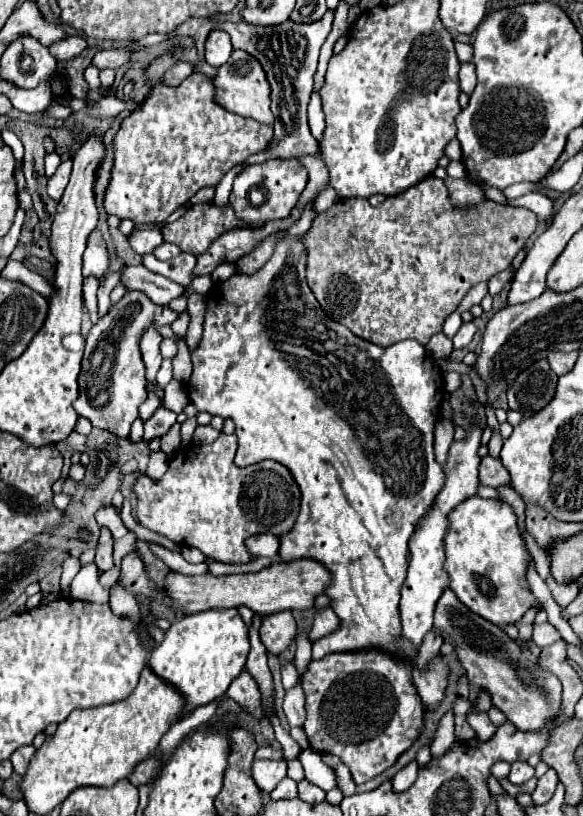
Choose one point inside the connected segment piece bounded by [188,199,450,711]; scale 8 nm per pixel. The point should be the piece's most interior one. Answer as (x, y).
(354, 422)

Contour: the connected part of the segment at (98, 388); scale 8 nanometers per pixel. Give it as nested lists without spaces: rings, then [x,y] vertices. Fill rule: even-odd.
[[[128,291],[112,309],[98,319],[90,329],[82,359],[82,371],[78,377],[80,397],[74,401],[74,409],[80,417],[88,419],[92,427],[114,433],[116,437],[128,437],[132,423],[138,417],[138,407],[146,399],[146,377],[140,355],[140,337],[150,323],[172,325],[178,313],[166,305],[154,305],[144,293]]]

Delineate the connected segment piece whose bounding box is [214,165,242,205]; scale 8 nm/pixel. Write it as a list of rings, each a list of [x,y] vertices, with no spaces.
[[[242,165],[240,167],[234,167],[232,171],[228,171],[224,175],[224,179],[220,179],[220,183],[214,187],[216,189],[216,195],[214,195],[214,203],[218,205],[226,205],[228,203],[228,197],[230,197],[230,189],[232,189],[232,181],[234,177],[242,171]]]

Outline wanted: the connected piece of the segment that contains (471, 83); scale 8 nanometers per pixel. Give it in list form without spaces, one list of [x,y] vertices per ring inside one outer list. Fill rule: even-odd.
[[[462,63],[462,67],[460,67],[460,89],[462,89],[462,93],[472,95],[474,87],[476,87],[474,65],[472,63]]]

